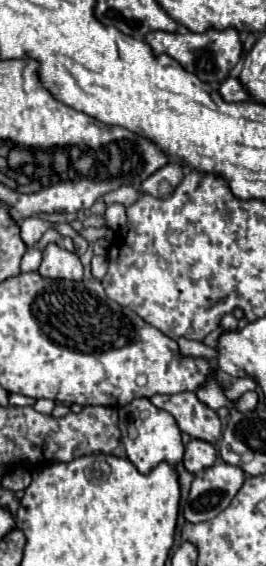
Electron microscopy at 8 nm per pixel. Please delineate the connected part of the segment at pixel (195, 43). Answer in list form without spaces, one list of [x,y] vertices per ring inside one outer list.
[[[224,28],[224,30],[206,30],[202,34],[196,32],[150,32],[146,36],[146,42],[152,46],[154,54],[166,52],[170,58],[174,58],[178,64],[182,64],[184,70],[196,74],[202,82],[224,82],[230,74],[230,70],[238,64],[242,58],[242,42],[236,28]]]

